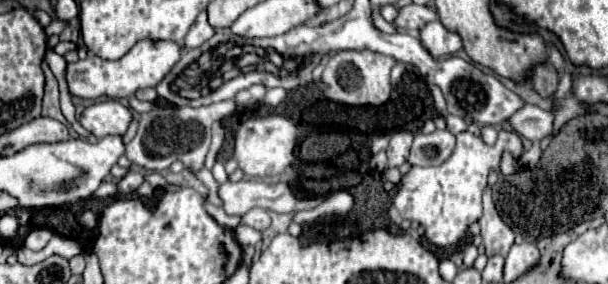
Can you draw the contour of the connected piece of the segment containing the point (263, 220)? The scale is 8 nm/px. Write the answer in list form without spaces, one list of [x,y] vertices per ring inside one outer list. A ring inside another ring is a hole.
[[[255,207],[255,209],[251,209],[251,211],[247,211],[247,213],[243,215],[241,223],[249,225],[249,227],[253,227],[253,229],[257,229],[257,231],[265,231],[265,229],[271,225],[271,217],[269,217],[269,213],[267,213],[265,209]]]

